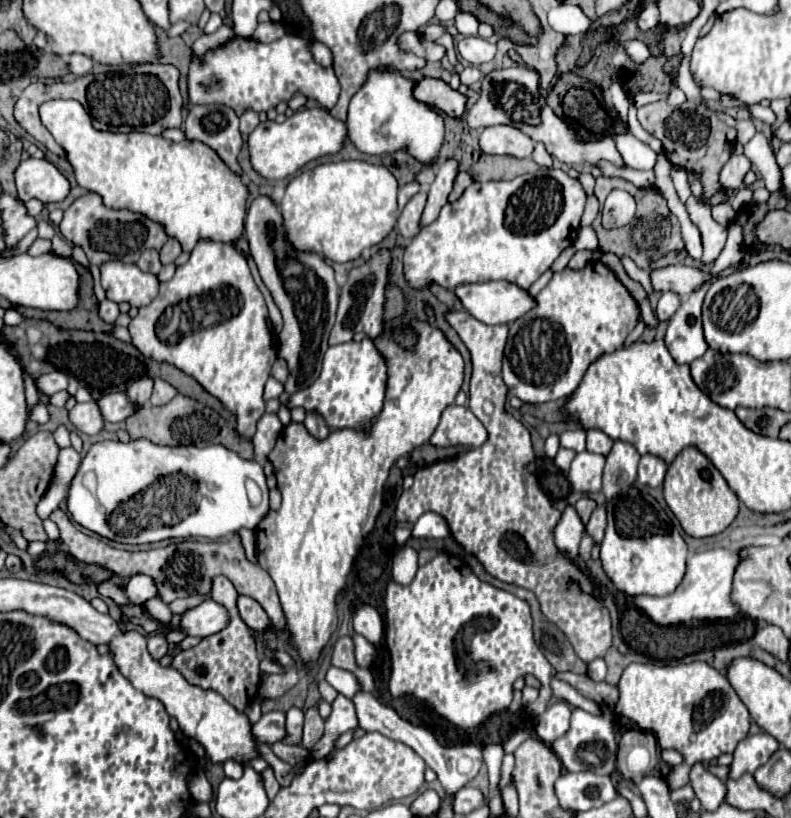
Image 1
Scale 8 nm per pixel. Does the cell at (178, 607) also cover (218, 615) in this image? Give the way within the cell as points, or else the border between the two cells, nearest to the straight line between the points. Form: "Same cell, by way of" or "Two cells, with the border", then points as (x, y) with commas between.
Two cells, with the border (179, 625), (184, 612), (195, 608), (206, 600), (212, 599)

